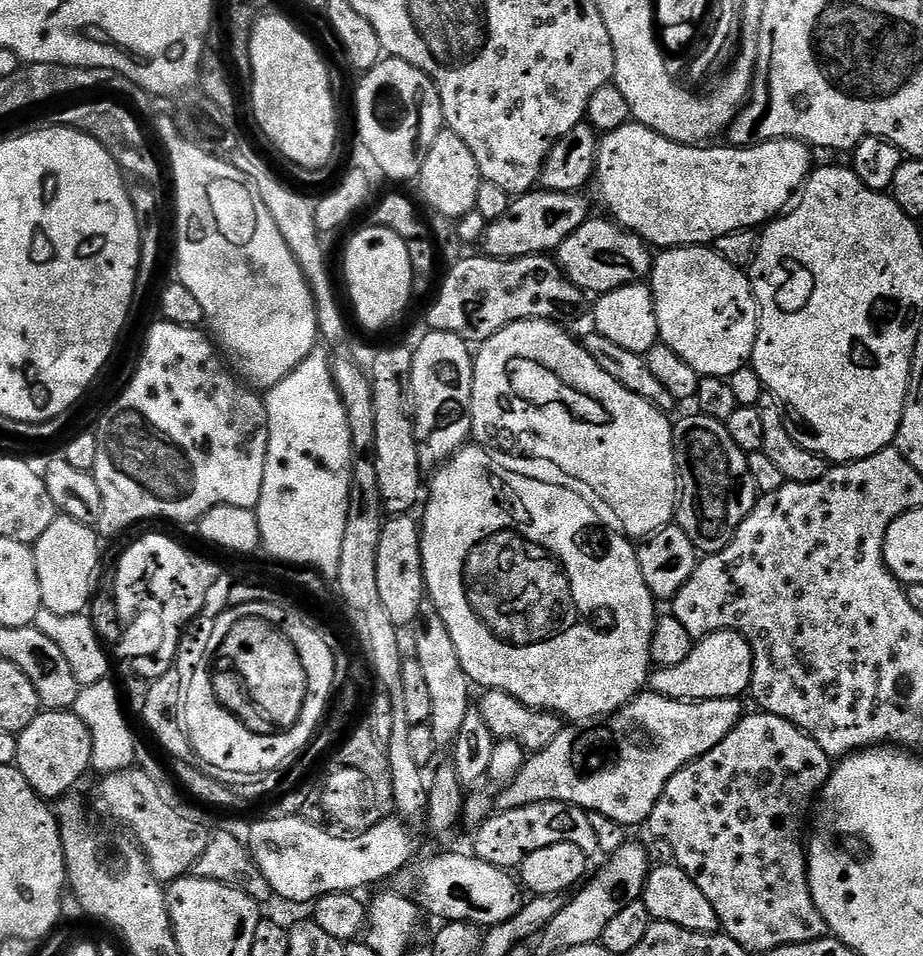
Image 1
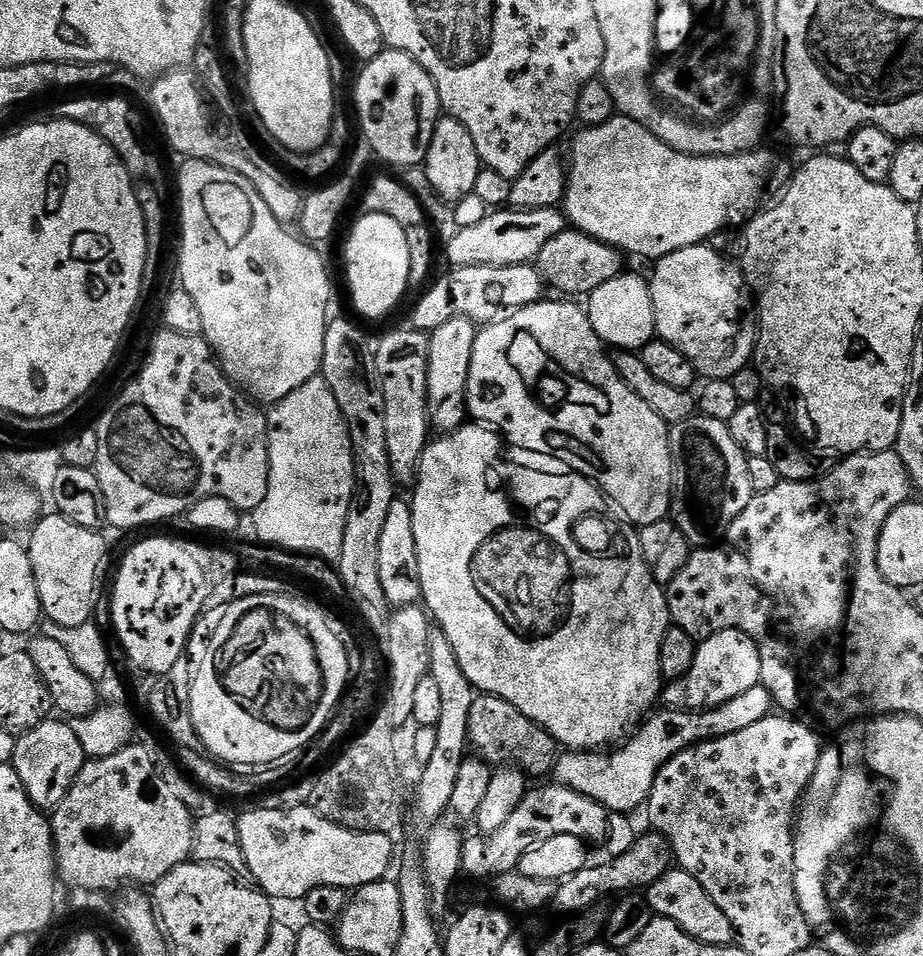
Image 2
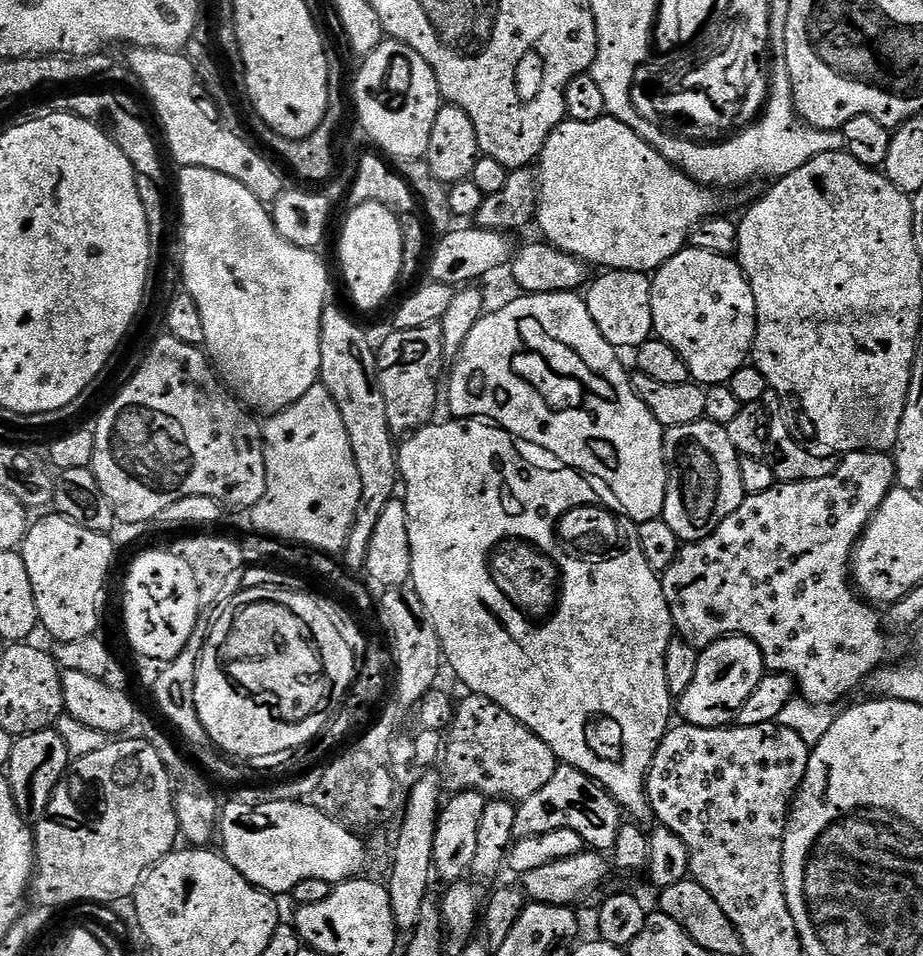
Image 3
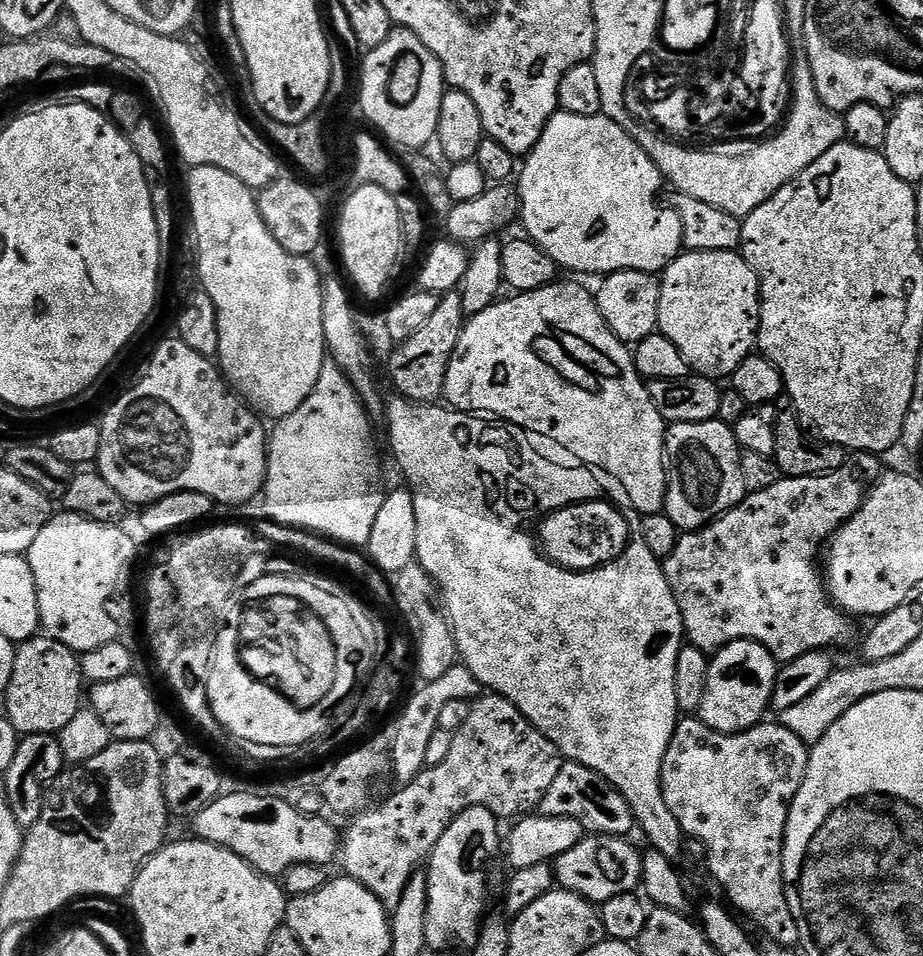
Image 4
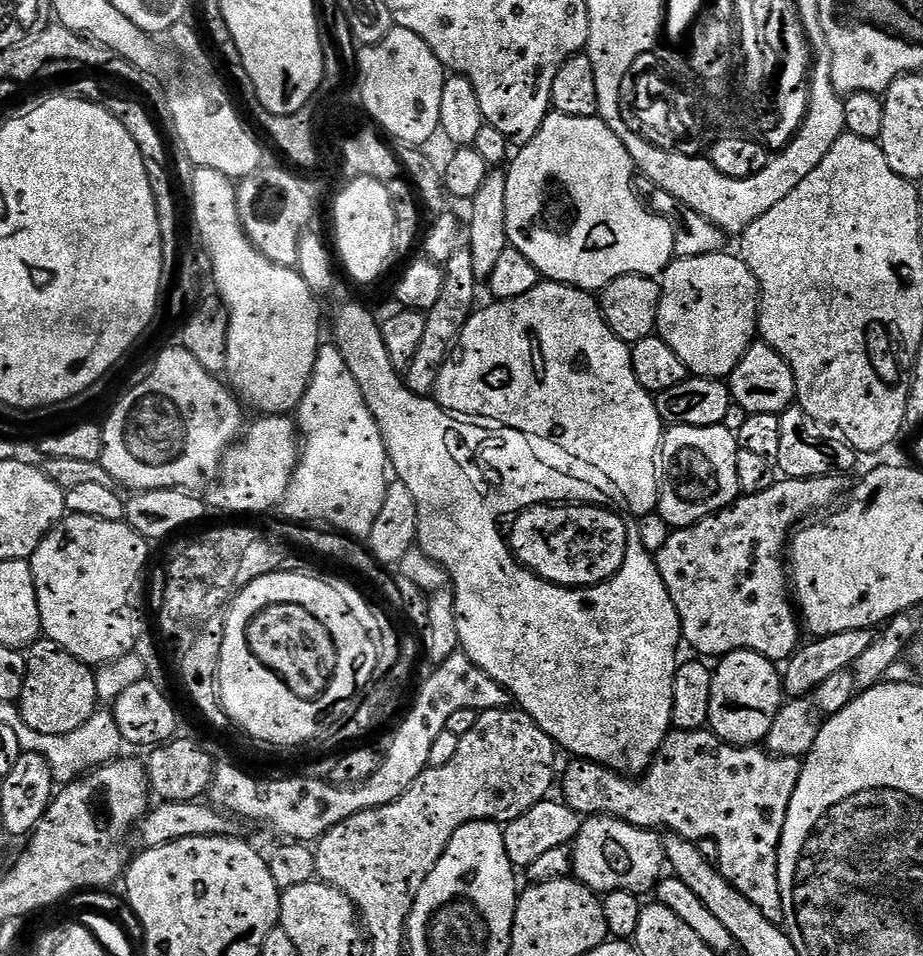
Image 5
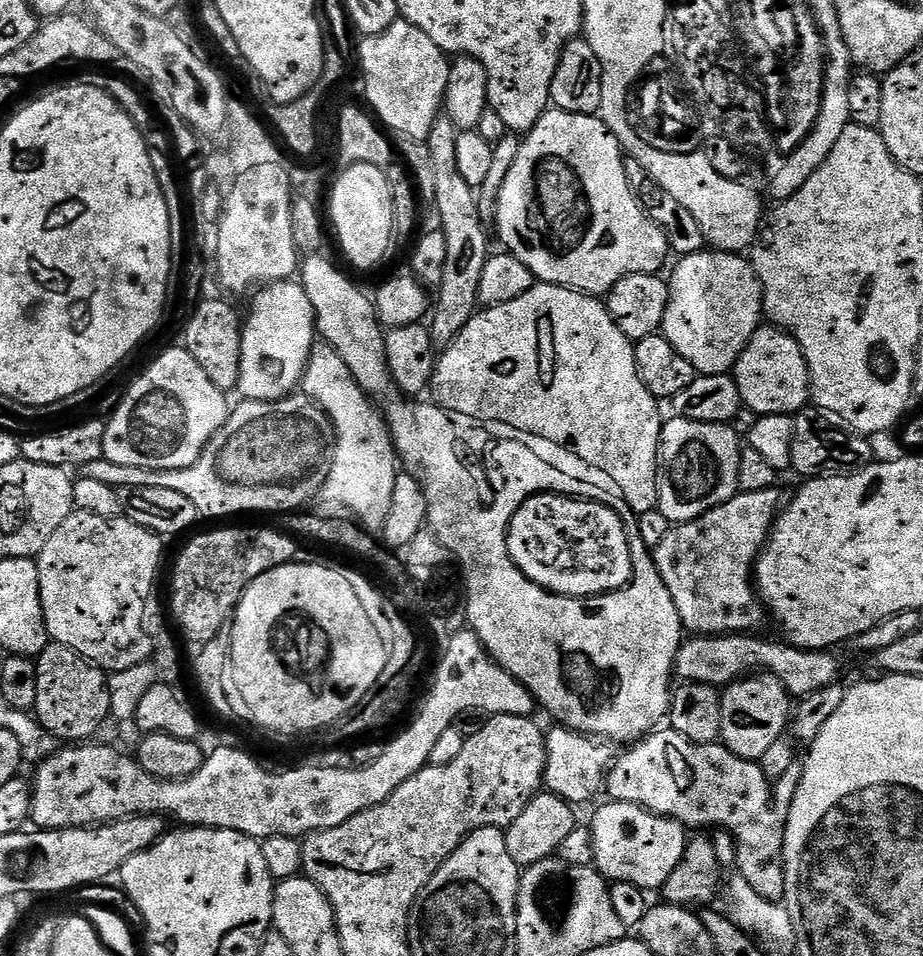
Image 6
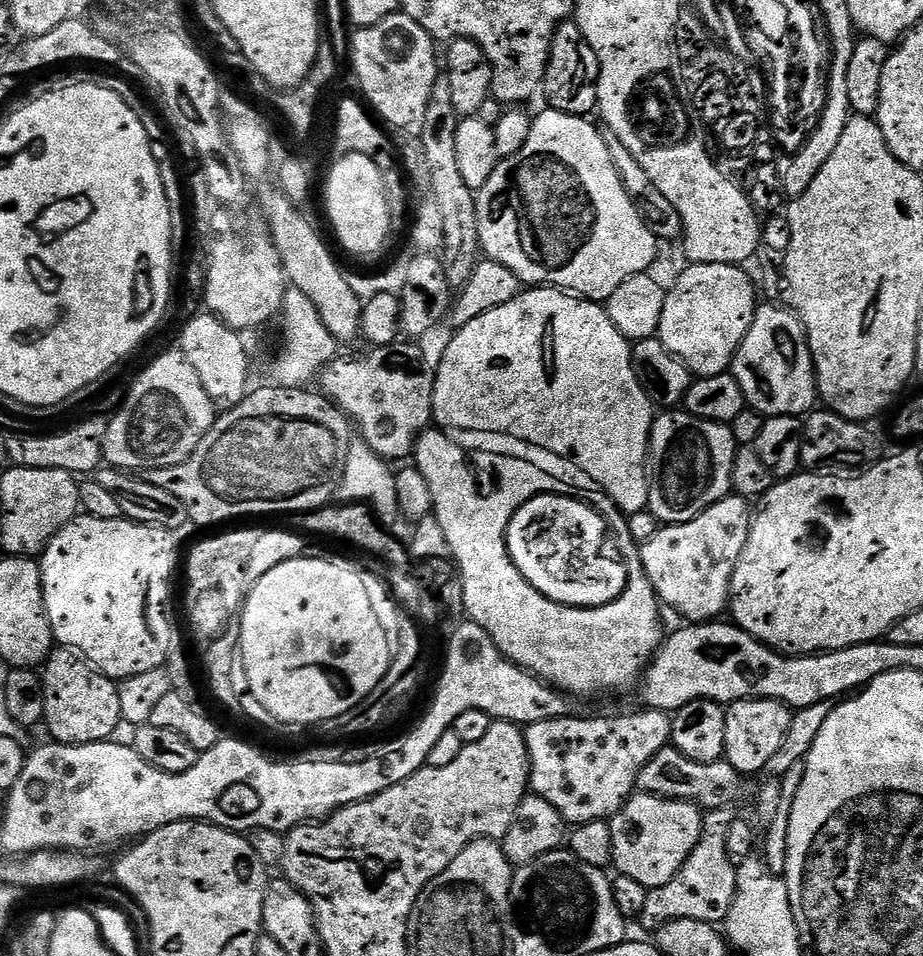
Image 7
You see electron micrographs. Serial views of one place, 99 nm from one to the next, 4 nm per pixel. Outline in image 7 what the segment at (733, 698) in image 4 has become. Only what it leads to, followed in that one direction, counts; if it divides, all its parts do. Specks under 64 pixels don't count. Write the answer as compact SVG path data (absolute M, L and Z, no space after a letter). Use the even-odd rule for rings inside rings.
M749 698L746 700L736 700L727 705L726 708L726 751L724 760L727 767L736 772L764 772L768 767L770 758L782 750L782 742L786 742L786 730L790 730L790 722L794 715L793 709L787 704L778 700L762 700L759 698Z

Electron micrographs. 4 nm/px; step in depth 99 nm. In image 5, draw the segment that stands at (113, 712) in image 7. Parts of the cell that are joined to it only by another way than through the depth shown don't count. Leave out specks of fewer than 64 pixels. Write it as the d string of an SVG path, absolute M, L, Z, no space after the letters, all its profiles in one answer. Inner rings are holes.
M47 638L37 640L27 649L26 659L26 678L22 682L18 707L22 722L26 722L30 730L55 736L70 734L70 730L78 730L78 726L97 712L99 694L95 689L96 673L89 665Z

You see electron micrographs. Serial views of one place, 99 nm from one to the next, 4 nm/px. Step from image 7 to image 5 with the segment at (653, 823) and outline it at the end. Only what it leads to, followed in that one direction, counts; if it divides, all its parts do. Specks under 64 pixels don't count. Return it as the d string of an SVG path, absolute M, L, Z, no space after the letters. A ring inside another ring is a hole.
M615 814L589 816L580 825L572 850L575 879L597 894L626 890L651 893L666 872L664 842L659 831L639 828Z

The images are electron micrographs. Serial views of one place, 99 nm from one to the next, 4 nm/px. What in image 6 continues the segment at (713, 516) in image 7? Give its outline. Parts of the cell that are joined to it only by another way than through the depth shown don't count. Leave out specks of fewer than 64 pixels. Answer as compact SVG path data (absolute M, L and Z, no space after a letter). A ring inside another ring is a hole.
M776 488L757 492L737 491L726 503L710 509L697 520L669 527L666 538L662 538L660 545L654 549L656 568L660 571L662 582L666 582L666 590L670 590L670 598L674 598L681 624L689 633L698 636L748 634L756 630L752 628L758 627L764 616L766 620L766 608L758 599L754 587L754 565L768 543L768 534L778 515L781 503L778 493Z

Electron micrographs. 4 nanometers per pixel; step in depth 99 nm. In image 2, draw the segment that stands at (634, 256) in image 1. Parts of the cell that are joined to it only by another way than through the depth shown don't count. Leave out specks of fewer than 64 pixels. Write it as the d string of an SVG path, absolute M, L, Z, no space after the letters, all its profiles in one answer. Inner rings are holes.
M566 230L558 234L558 238L550 238L546 246L542 246L538 257L538 267L540 275L544 278L544 283L549 289L557 288L557 293L568 298L587 297L602 282L610 282L610 278L619 276L625 271L625 253L620 249L603 244L601 240L595 240L592 236L587 236L584 232Z

